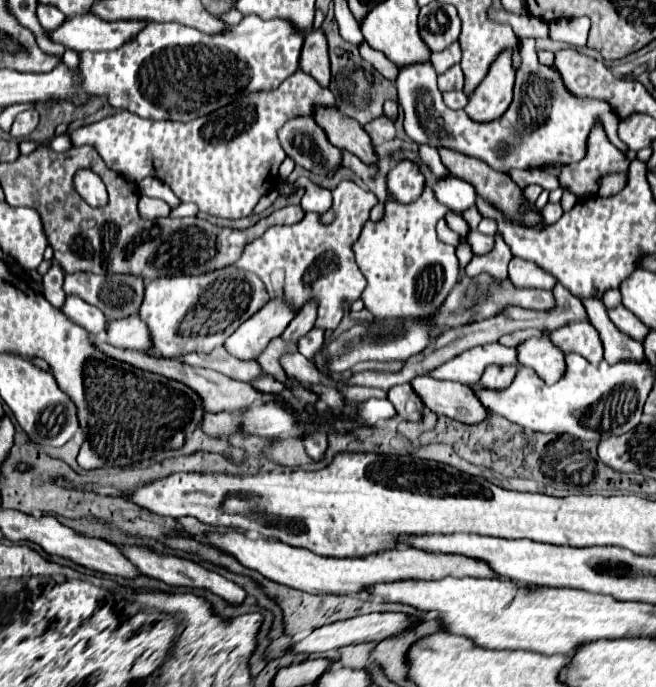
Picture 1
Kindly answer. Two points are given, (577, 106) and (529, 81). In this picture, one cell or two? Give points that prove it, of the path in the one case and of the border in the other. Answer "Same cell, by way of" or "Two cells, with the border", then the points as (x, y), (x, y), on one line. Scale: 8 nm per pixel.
Same cell, by way of (553, 87)

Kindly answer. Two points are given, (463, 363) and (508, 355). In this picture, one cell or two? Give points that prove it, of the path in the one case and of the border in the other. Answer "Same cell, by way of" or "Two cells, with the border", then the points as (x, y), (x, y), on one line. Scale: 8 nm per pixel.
Same cell, by way of (486, 357)

